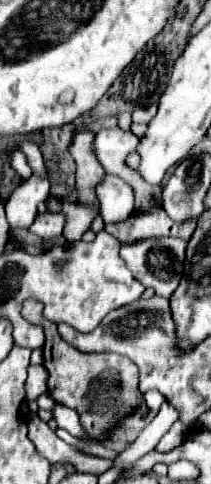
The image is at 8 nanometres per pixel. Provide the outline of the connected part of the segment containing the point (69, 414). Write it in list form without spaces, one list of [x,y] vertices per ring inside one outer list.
[[[55,404],[53,416],[55,416],[55,420],[57,420],[59,428],[65,428],[71,436],[77,436],[77,438],[83,438],[83,440],[87,440],[87,438],[89,438],[89,436],[87,436],[87,432],[83,430],[83,426],[81,426],[81,422],[79,422],[79,414],[77,414],[75,410]]]

